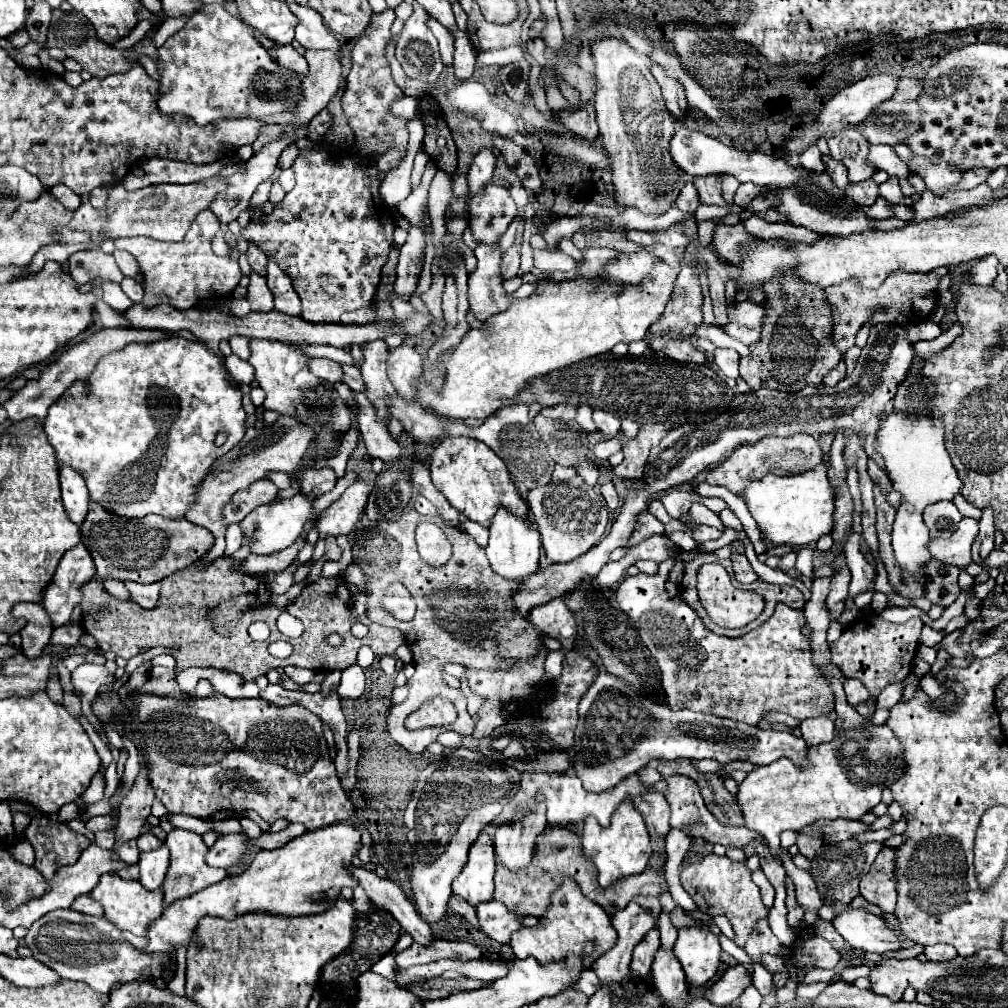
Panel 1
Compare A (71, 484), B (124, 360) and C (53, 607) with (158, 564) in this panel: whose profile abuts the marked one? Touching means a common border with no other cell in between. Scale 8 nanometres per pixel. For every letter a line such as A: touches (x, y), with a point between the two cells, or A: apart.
A: touches (87, 513)
B: touches (134, 518)
C: touches (91, 557)

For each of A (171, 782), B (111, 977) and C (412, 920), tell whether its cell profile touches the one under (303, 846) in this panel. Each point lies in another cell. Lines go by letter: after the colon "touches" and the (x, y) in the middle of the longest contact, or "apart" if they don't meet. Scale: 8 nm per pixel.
A: touches (324, 826)
B: touches (157, 953)
C: touches (354, 875)

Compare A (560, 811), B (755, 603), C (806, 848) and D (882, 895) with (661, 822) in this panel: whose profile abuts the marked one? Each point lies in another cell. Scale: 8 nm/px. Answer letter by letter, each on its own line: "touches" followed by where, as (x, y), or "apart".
A: touches (641, 793)
B: apart
C: apart
D: apart

